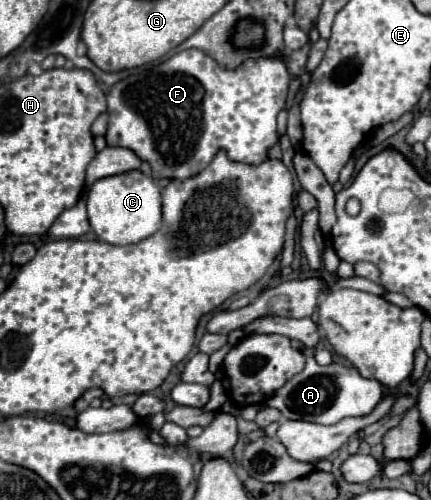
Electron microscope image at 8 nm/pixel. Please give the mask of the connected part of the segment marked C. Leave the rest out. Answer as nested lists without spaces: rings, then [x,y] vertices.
[[[141,170],[101,178],[101,182],[93,182],[87,194],[87,214],[99,240],[115,246],[137,244],[161,228],[161,190],[155,180]]]

